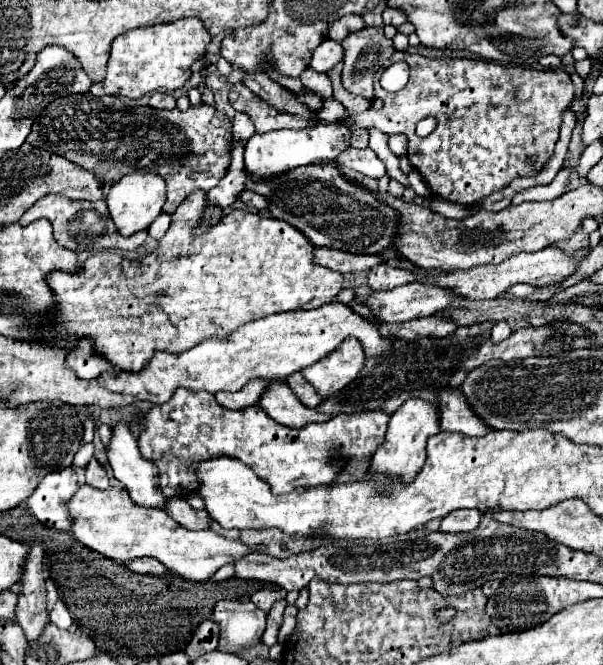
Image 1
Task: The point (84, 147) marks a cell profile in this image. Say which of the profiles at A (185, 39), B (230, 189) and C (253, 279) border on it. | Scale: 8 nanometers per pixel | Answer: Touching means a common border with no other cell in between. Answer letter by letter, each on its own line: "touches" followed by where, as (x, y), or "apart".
A: touches (103, 95)
B: touches (227, 169)
C: touches (188, 196)

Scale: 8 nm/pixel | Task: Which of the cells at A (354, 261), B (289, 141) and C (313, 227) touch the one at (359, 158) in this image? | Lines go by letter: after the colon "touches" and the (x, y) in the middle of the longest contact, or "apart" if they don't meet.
A: apart
B: touches (340, 154)
C: touches (338, 166)

